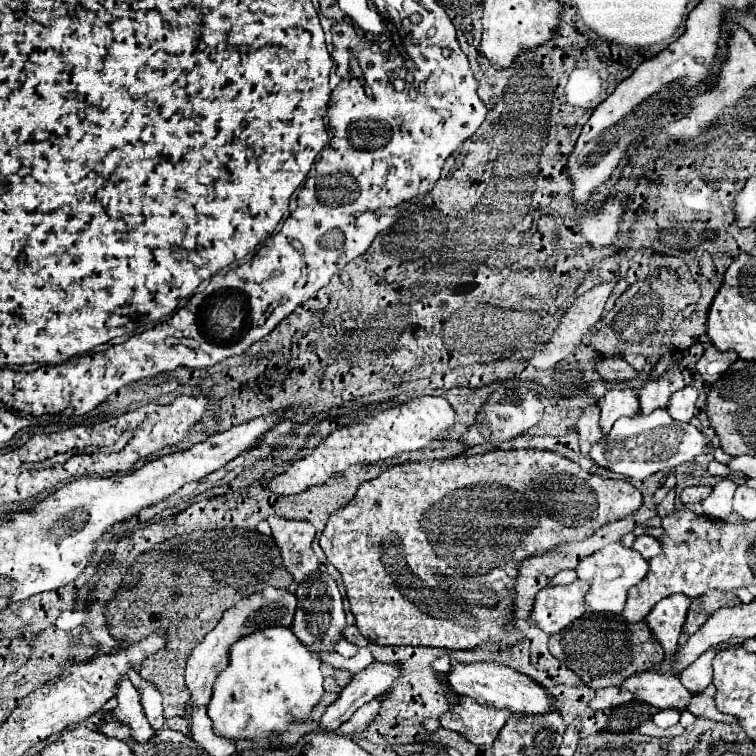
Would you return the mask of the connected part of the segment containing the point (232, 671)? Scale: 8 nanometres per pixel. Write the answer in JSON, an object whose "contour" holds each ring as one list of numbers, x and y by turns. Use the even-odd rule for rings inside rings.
{"contour":[[269,627,263,631,255,631,243,639,239,639,231,647,229,667,219,675,213,697,209,701,209,717,213,721,213,731,217,735,225,735,225,739,271,739,291,731,295,725,305,723,315,709,315,705,325,695,323,689,323,673,321,661,315,657,299,639,293,635,289,627]]}

